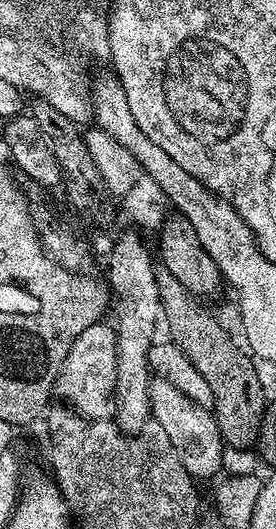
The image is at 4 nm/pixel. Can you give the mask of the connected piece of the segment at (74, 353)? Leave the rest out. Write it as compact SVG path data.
M100 321L89 325L69 349L65 361L55 378L54 394L64 395L66 402L85 419L98 419L104 414L103 399L114 396L115 374L117 373L117 351L115 329L110 322Z

